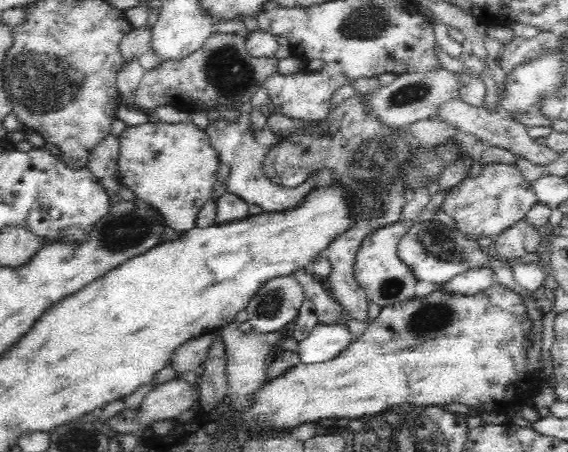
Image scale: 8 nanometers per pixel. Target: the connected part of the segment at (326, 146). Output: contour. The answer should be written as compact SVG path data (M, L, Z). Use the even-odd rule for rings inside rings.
M355 96L353 100L345 100L339 108L329 111L321 122L321 128L329 132L329 136L311 136L311 134L292 134L285 138L279 146L275 146L263 161L264 176L278 184L279 187L295 188L309 177L316 180L316 186L336 186L341 190L351 207L353 228L347 229L339 236L325 255L331 261L332 272L329 286L333 291L331 296L339 301L348 317L357 322L371 322L369 301L361 286L353 277L355 256L363 240L372 232L387 225L398 224L407 195L403 192L402 180L397 178L397 166L407 162L410 156L410 143L413 141L407 132L399 132L396 128L385 127L378 116L367 115L363 104ZM345 112L349 112L349 126L343 126ZM324 172L324 175L321 175Z

